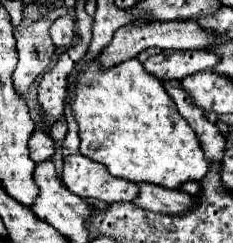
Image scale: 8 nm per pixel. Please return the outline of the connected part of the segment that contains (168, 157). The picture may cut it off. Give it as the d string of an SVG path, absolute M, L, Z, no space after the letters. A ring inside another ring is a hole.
M98 58L88 60L74 74L72 86L66 88L72 114L80 128L80 152L100 164L104 164L112 176L130 182L152 182L164 188L180 188L182 182L202 180L208 172L208 160L200 148L200 142L188 122L178 114L174 100L166 94L162 82L154 74L146 72L134 58L116 66L104 68Z

